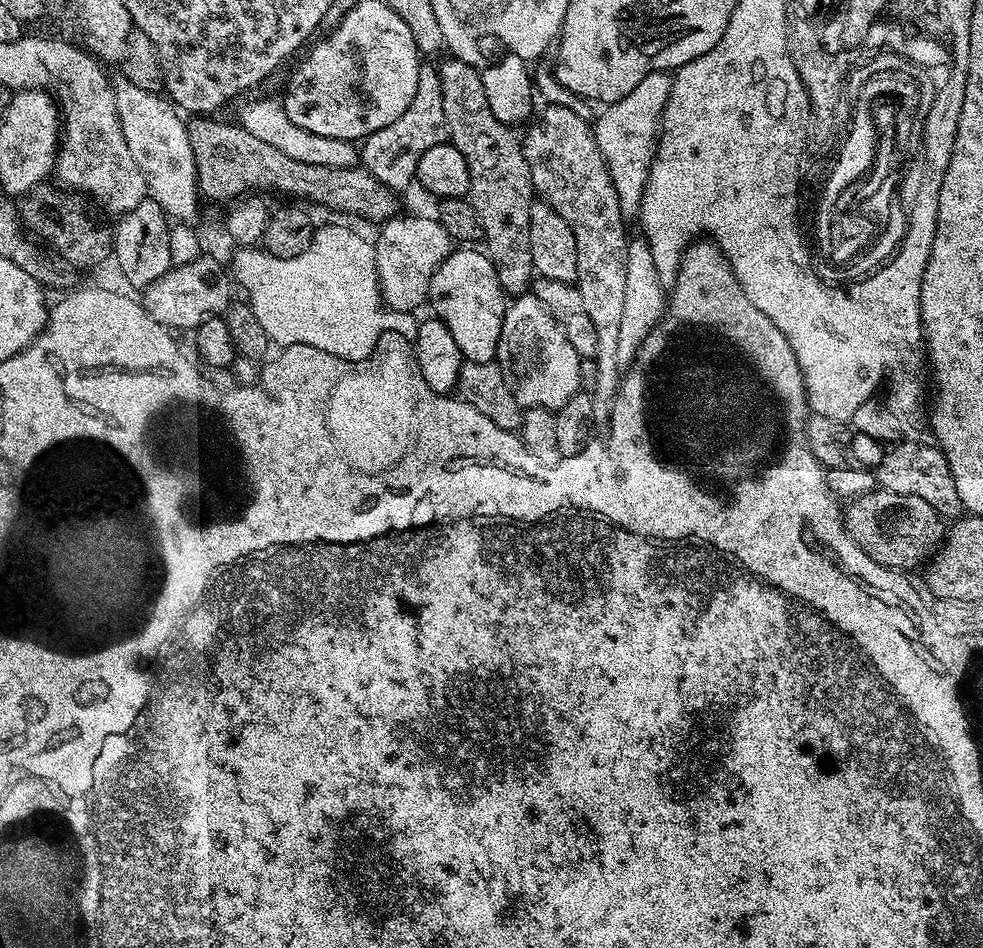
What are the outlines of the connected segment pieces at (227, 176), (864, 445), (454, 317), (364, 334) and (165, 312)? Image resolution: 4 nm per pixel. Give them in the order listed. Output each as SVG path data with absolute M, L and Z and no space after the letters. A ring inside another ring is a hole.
M192 118L187 121L190 146L194 150L198 170L200 195L205 201L232 202L249 194L277 192L280 196L293 196L296 202L321 204L332 212L345 212L360 220L373 220L376 226L391 220L401 211L396 201L399 200L397 193L378 182L378 178L371 176L362 166L334 168L314 166L310 162L294 162L294 158L282 154L278 146L270 146L254 138L254 134L245 128L231 128L228 124L212 119L216 118Z
M853 435L850 447L855 456L855 463L860 466L871 465L871 471L876 476L877 485L894 494L913 495L930 502L931 506L944 518L956 518L964 512L964 504L958 498L958 486L954 486L954 478L950 474L950 466L944 453L935 443L919 444L916 440L892 442L880 456L881 445L873 439L862 435ZM869 460L870 463L867 462ZM876 464L876 465L874 465Z
M476 246L457 247L440 265L429 284L427 303L432 304L434 316L444 322L454 336L464 360L490 364L495 361L498 338L502 334L502 322L506 307L506 295L499 284L498 275L487 251Z
M328 224L317 227L314 238L310 242L310 250L306 250L302 254L298 254L298 258L274 258L269 252L261 250L256 246L244 246L235 253L232 260L232 269L235 281L244 287L243 295L246 297L247 304L253 308L255 317L261 322L265 334L268 335L269 341L276 346L287 346L290 344L305 344L306 346L314 346L318 350L326 350L326 354L334 354L338 358L346 358L347 360L365 360L367 356L376 348L376 343L382 338L384 328L384 314L386 308L381 301L379 278L376 273L375 254L376 250L371 239L367 240L364 236L359 236L356 232L351 232L348 228L343 228L340 224Z
M201 254L188 265L173 266L168 269L165 276L143 289L144 308L150 314L150 318L154 318L154 322L169 330L196 328L210 318L223 316L228 304L234 299L233 281L229 273L226 274L224 271L225 265L215 261L211 254Z

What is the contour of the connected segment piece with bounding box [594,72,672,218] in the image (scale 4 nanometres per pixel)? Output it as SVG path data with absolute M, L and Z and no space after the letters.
M651 72L622 98L607 105L604 113L594 120L598 150L608 167L614 190L617 191L621 214L636 218L640 214L640 199L644 196L644 184L648 180L648 168L656 154L656 141L660 134L660 117L672 89L672 76L668 72Z

